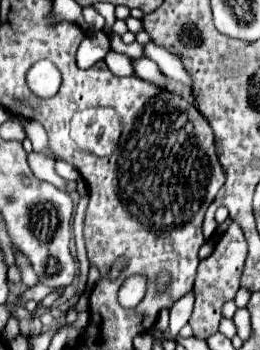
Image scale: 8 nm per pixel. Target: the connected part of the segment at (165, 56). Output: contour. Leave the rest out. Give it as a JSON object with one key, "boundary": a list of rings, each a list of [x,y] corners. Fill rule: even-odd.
{"boundary":[[[147,43],[147,45],[145,45],[145,55],[147,55],[149,59],[153,59],[153,61],[159,65],[159,69],[161,69],[169,79],[179,81],[179,83],[183,83],[185,87],[189,87],[189,89],[191,89],[191,95],[193,95],[193,99],[195,99],[193,79],[191,79],[191,75],[183,69],[181,59],[177,59],[173,53],[165,51],[163,47],[157,47],[155,43]]]}

